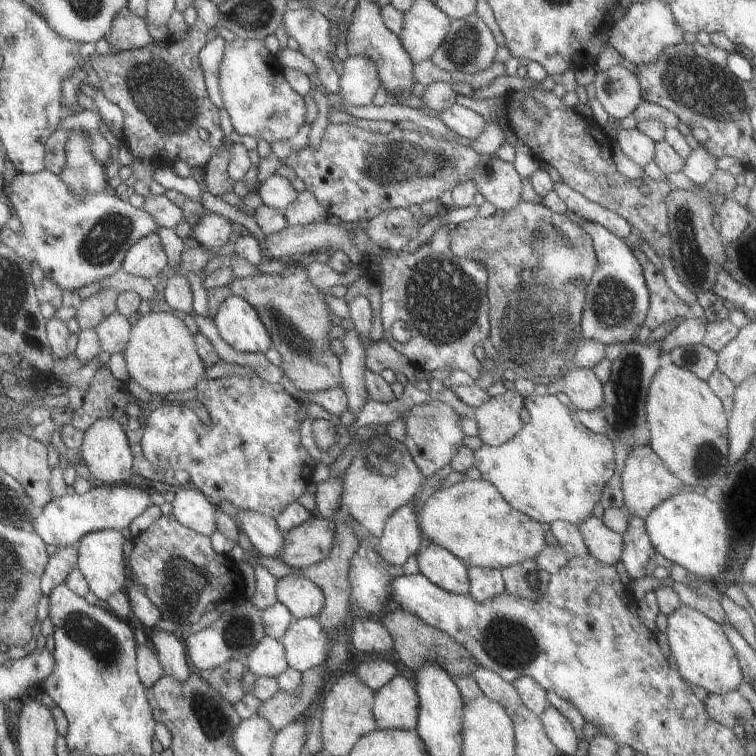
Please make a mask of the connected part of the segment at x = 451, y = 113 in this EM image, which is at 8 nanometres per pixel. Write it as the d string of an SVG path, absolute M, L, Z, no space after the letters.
M456 104L437 112L435 118L458 136L470 139L479 137L487 122L483 116Z

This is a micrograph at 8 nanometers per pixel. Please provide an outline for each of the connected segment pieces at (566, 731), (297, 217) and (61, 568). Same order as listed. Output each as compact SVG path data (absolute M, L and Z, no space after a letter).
M548 707L539 714L539 722L545 734L545 738L563 754L574 755L579 739L571 724L557 712Z
M307 190L299 192L282 212L287 225L307 225L331 219L325 208Z
M75 546L57 547L50 556L39 578L40 594L47 596L49 590L62 584L65 576L76 566L77 549Z

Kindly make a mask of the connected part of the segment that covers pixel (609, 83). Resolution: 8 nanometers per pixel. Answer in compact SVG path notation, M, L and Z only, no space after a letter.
M616 64L595 71L593 82L595 99L614 119L623 119L641 104L641 92L635 74Z

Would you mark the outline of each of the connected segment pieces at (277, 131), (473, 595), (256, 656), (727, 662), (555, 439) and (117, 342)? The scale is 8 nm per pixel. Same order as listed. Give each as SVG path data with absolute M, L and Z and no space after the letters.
M237 37L225 42L217 68L217 86L233 132L271 144L294 137L304 124L304 100L285 82L279 65L279 60L267 51L262 41Z
M468 568L468 590L465 596L469 596L475 602L493 599L503 593L503 582L500 570L489 568Z
M263 636L243 660L248 672L255 677L277 677L285 668L288 668L279 640L267 636Z
M683 604L666 617L664 634L675 668L690 686L698 686L708 693L726 693L742 682L738 660L722 628L715 621Z
M531 394L522 398L522 405L529 413L527 424L521 426L521 430L504 444L495 447L482 445L478 448L473 454L473 467L481 473L481 479L489 482L513 510L525 514L546 528L555 520L578 526L590 518L593 507L600 500L602 488L613 476L613 448L604 435L591 432L571 418L571 413L555 395Z
M116 311L109 317L103 318L94 328L100 351L109 353L123 353L132 327L129 322Z

